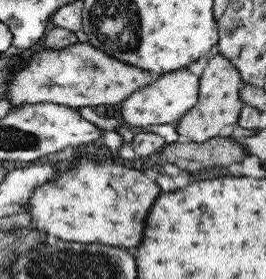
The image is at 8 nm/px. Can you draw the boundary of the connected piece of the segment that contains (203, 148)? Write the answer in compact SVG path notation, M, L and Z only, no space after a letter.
M213 136L201 143L192 141L167 141L166 144L155 153L155 157L161 162L173 163L183 171L197 171L197 169L215 168L221 164L228 167L229 163L241 162L246 155L240 143L235 143L229 137Z

